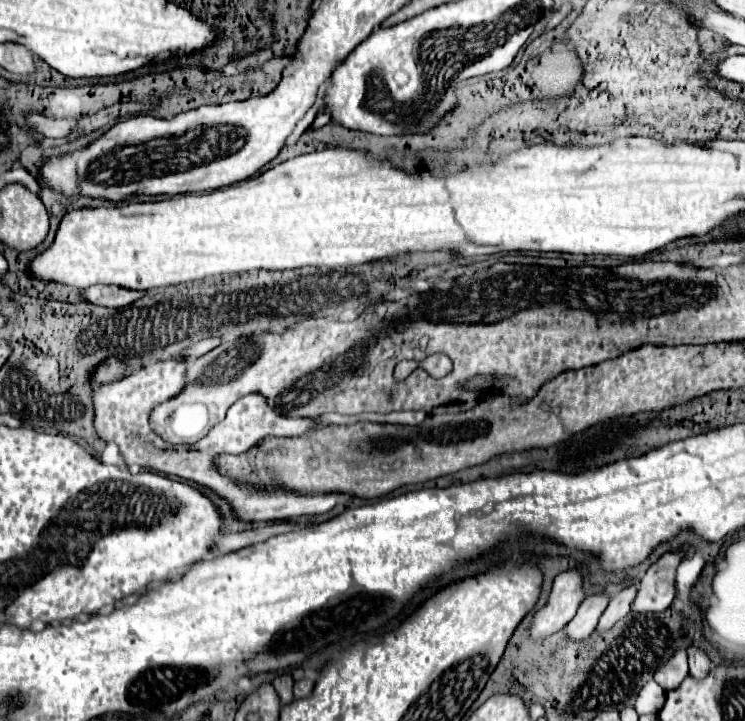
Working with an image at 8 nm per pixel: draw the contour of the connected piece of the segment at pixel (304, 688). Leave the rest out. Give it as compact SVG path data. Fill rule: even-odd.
M307 678L295 682L295 686L293 686L293 694L295 694L295 698L307 698L307 696L311 694L311 690L313 690L313 682L307 680Z

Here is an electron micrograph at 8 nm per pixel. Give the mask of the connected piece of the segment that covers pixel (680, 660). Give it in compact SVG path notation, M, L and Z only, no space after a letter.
M677 650L669 658L669 662L665 666L655 670L653 678L663 690L673 690L683 682L683 678L687 674L689 674L689 670L687 670L687 654L685 654L685 650Z

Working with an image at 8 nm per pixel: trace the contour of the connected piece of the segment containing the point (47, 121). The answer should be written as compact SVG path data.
M31 112L31 114L29 114L29 124L31 124L37 132L41 132L41 134L45 134L45 136L49 136L49 138L65 138L65 136L69 136L69 134L73 132L77 120L73 120L73 118L51 120L51 118L45 118L45 116L37 114L37 112Z

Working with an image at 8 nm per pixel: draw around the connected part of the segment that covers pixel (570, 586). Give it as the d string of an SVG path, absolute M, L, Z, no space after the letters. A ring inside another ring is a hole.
M577 568L561 572L555 582L549 596L549 602L537 610L533 624L531 624L531 638L543 640L561 628L567 626L567 622L575 616L579 604L583 602L583 576Z

